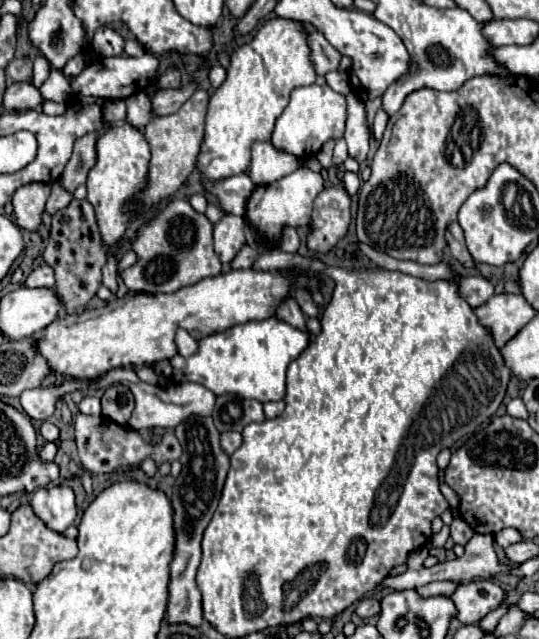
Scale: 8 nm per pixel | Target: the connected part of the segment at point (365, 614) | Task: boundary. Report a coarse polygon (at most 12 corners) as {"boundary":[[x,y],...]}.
{"boundary":[[366,597],[358,603],[356,615],[362,619],[378,615],[380,601]]}

